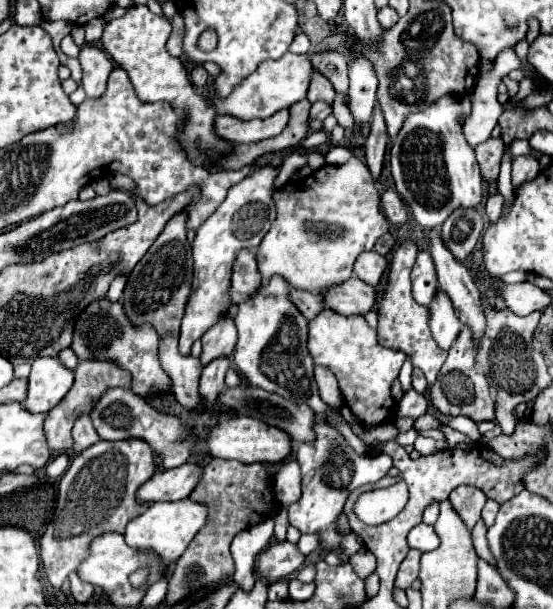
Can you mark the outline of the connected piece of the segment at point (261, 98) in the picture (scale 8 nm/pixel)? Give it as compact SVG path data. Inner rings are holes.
M285 53L279 59L263 61L259 65L259 69L255 69L249 77L245 77L245 81L241 81L241 85L237 85L237 89L233 89L233 93L229 93L229 97L217 97L217 95L209 97L209 105L215 107L217 115L233 115L241 121L249 121L255 117L265 119L277 111L289 109L293 103L305 99L307 87L311 81L311 71L313 71L313 65L307 55Z

